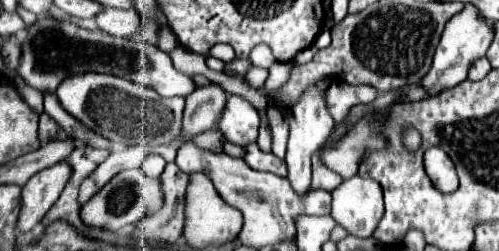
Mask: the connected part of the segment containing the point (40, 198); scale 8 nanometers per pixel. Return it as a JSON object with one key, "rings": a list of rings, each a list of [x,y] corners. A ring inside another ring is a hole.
{"rings":[[[66,161],[48,167],[44,171],[38,171],[30,177],[30,181],[22,187],[20,197],[20,213],[16,221],[16,231],[24,233],[30,231],[36,223],[42,221],[46,211],[54,205],[54,201],[60,197],[66,181],[70,179],[70,165]]]}

